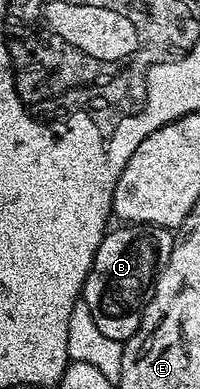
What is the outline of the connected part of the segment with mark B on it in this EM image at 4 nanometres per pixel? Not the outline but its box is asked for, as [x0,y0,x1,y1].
[81,223,175,343]

